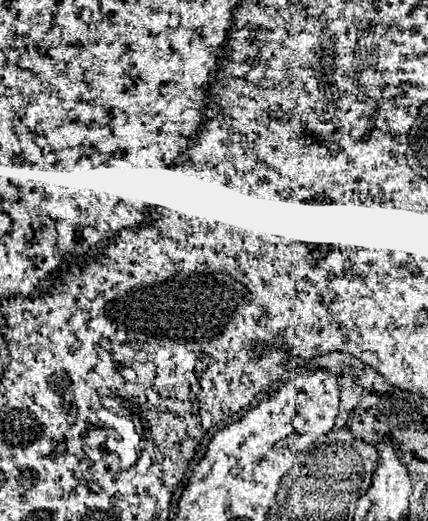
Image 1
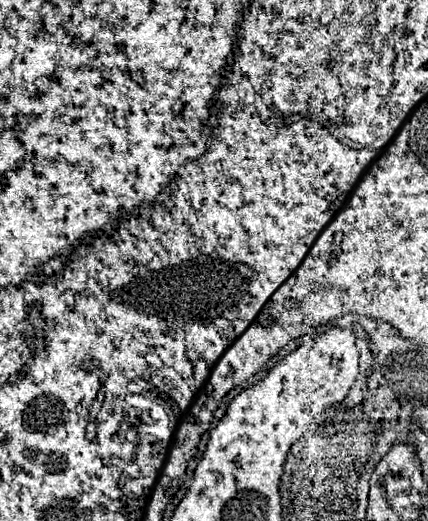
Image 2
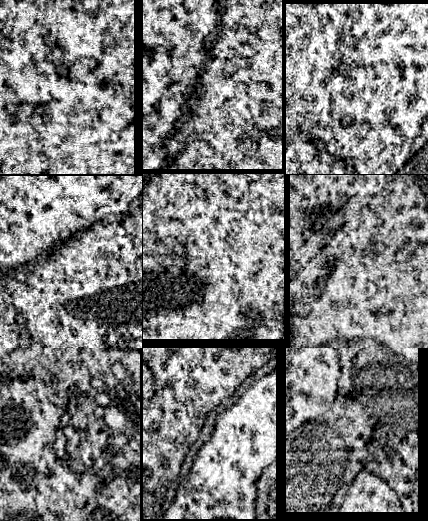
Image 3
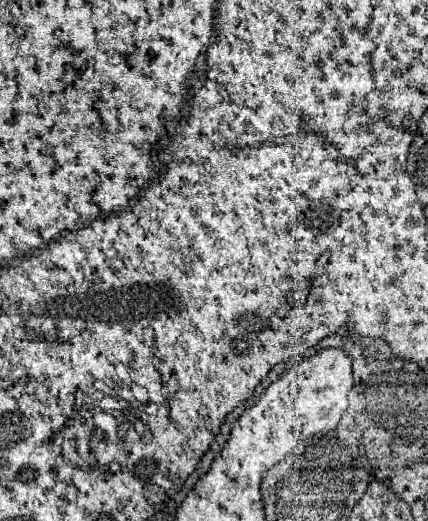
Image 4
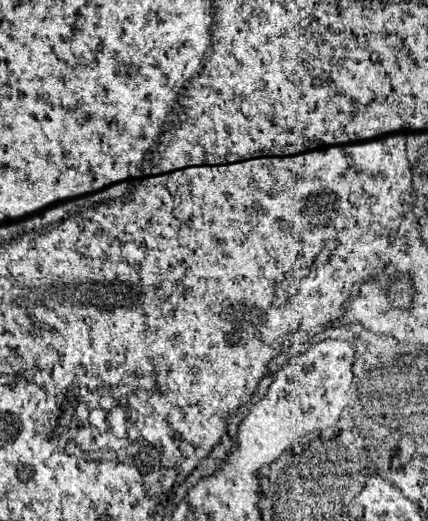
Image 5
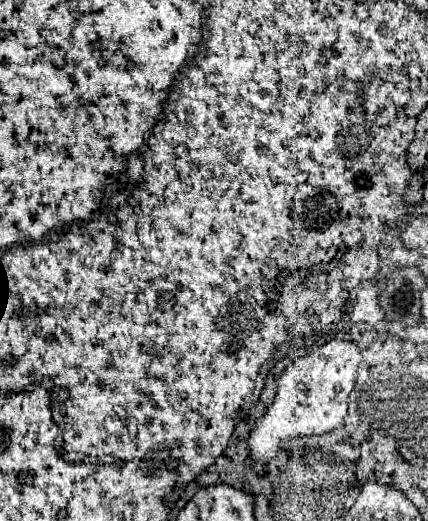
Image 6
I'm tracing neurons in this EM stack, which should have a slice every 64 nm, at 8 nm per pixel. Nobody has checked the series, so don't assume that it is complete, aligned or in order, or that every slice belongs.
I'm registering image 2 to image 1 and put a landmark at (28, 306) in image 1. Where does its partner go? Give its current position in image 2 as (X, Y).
(54, 290)

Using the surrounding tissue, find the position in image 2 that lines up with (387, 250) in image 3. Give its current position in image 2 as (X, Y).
(388, 221)

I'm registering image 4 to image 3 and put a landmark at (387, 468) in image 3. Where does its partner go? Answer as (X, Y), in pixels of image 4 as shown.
(397, 477)

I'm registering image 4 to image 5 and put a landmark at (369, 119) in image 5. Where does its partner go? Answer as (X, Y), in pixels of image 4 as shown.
(367, 107)

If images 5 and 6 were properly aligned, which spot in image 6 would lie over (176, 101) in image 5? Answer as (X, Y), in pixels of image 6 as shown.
(174, 92)

